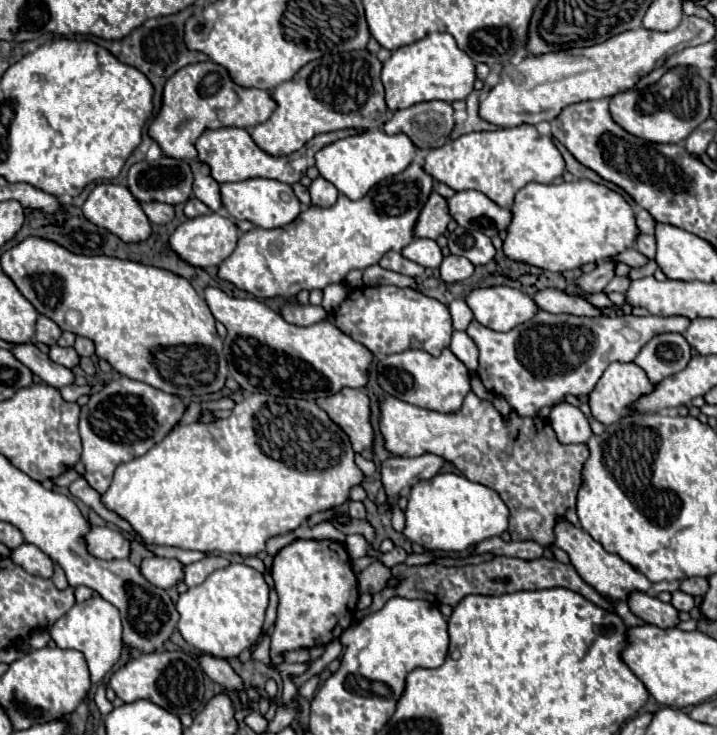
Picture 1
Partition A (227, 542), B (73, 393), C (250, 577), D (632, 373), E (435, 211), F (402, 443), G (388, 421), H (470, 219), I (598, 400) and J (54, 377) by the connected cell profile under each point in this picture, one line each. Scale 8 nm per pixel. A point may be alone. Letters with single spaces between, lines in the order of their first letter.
A
B
C
D I
E
F G
H
J

